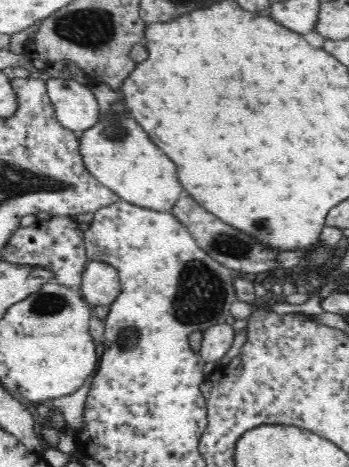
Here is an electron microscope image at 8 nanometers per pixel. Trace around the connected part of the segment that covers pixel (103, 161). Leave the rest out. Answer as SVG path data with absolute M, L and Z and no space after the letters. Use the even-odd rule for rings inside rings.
M112 114L98 116L93 125L78 134L78 155L89 175L129 204L171 213L174 202L185 194L177 179L177 167L150 141L148 134L130 115L124 118Z

